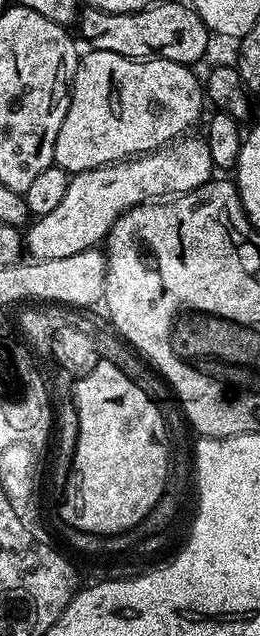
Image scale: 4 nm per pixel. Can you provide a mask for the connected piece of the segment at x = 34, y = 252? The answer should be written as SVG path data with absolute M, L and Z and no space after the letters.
M181 137L166 147L160 147L157 151L149 151L146 155L125 159L123 163L108 163L105 167L98 169L75 172L69 178L66 193L62 196L60 204L51 213L39 216L27 228L27 254L33 260L50 261L54 257L74 257L74 253L93 250L107 240L108 230L112 228L116 218L132 207L141 207L144 203L160 201L165 197L179 197L185 195L187 191L198 189L202 184L209 182L213 178L214 168L210 161L208 140L204 137L192 138Z

